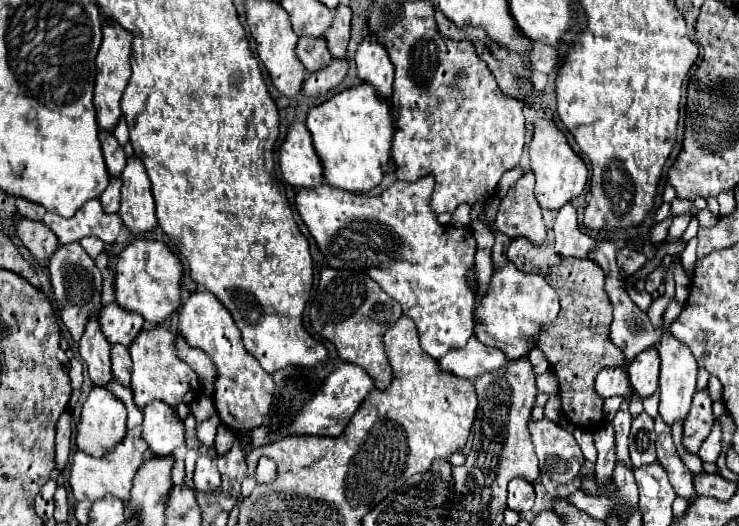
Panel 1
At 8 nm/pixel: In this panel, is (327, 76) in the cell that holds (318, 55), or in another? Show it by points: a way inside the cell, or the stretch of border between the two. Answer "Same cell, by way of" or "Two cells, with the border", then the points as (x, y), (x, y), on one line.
Two cells, with the border (307, 74), (319, 71), (320, 69), (322, 69), (322, 67), (325, 67), (333, 58)

